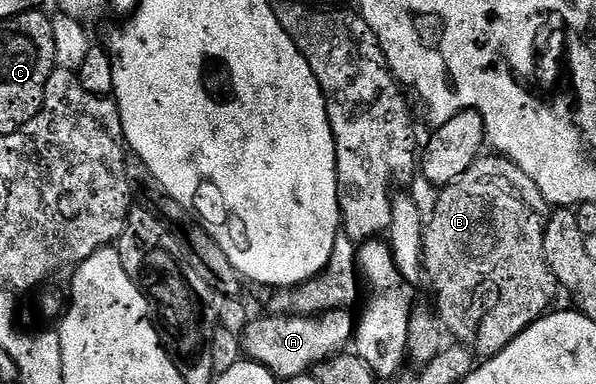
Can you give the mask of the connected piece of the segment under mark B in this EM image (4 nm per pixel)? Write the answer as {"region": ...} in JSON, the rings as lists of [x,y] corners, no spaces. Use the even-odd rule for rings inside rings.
{"region":[[[480,156],[467,172],[461,175],[455,182],[449,183],[439,191],[440,199],[432,210],[432,218],[427,219],[424,227],[424,272],[427,281],[432,281],[432,290],[436,293],[435,313],[442,323],[443,329],[453,334],[455,341],[461,346],[467,346],[476,356],[491,356],[502,352],[512,343],[519,334],[530,324],[534,324],[539,318],[543,318],[548,306],[548,282],[550,283],[550,271],[548,261],[544,258],[544,223],[546,221],[545,211],[540,211],[542,199],[534,180],[522,172],[514,163],[509,162],[503,156]]]}

